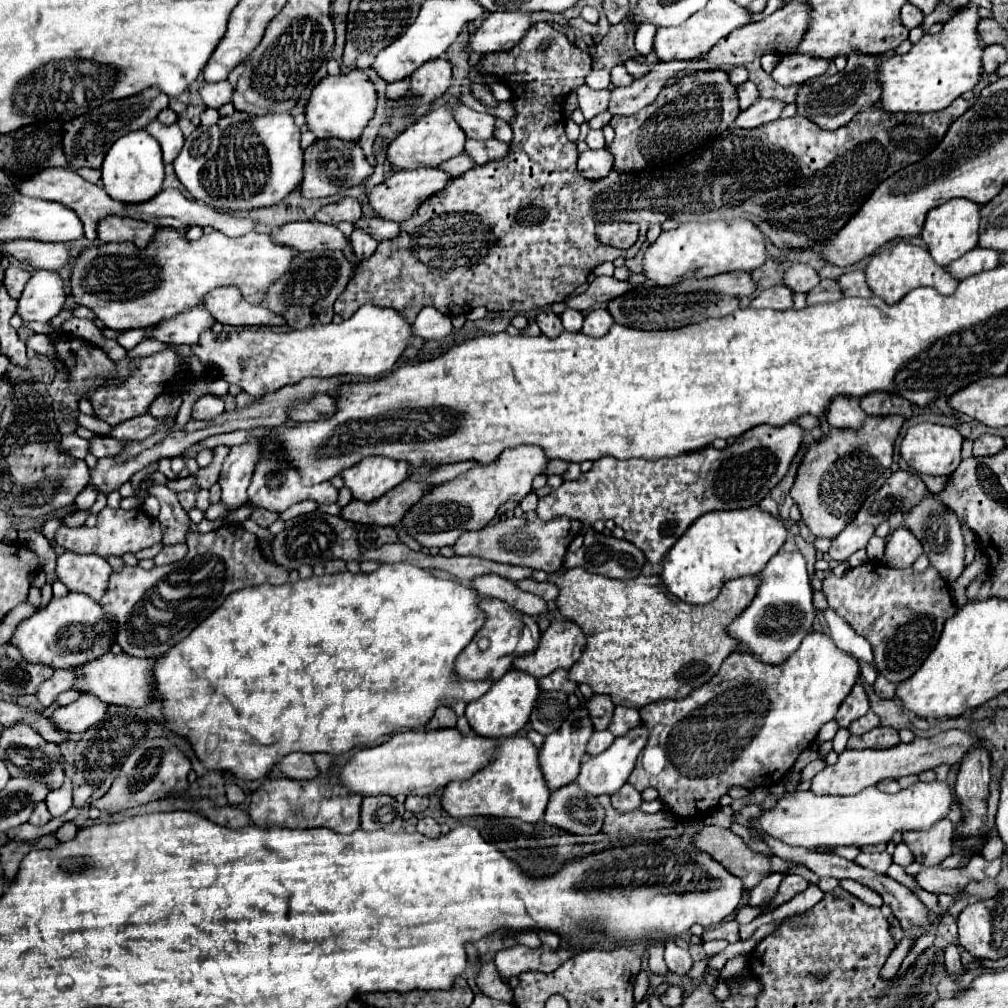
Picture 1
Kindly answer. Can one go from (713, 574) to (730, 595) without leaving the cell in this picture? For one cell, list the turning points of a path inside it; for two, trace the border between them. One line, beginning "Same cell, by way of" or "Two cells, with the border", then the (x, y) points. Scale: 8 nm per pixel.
Two cells, with the border (662, 584), (681, 601), (691, 605), (704, 606), (704, 604), (713, 602), (719, 596), (723, 585), (727, 581), (744, 576), (760, 577)

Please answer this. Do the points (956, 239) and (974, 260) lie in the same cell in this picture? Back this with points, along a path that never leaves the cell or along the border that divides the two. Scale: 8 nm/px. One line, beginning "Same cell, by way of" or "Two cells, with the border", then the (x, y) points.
Two cells, with the border (947, 268), (952, 262), (960, 259), (978, 246)

